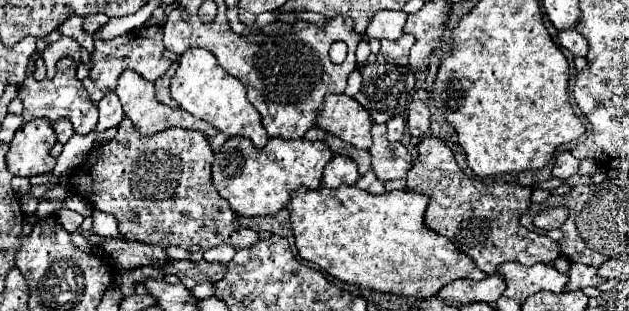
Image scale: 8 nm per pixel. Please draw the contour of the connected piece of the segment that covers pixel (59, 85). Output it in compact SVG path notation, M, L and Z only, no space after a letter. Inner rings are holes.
M64 57L58 61L56 69L58 69L58 73L52 81L50 79L36 81L30 75L18 87L18 97L24 103L22 117L24 117L24 121L33 118L46 118L52 123L55 122L55 118L66 118L72 123L74 133L88 135L90 131L94 131L94 127L98 123L98 107L90 101L88 91L84 89L82 81L78 81L78 77L76 77L76 61L72 57Z

